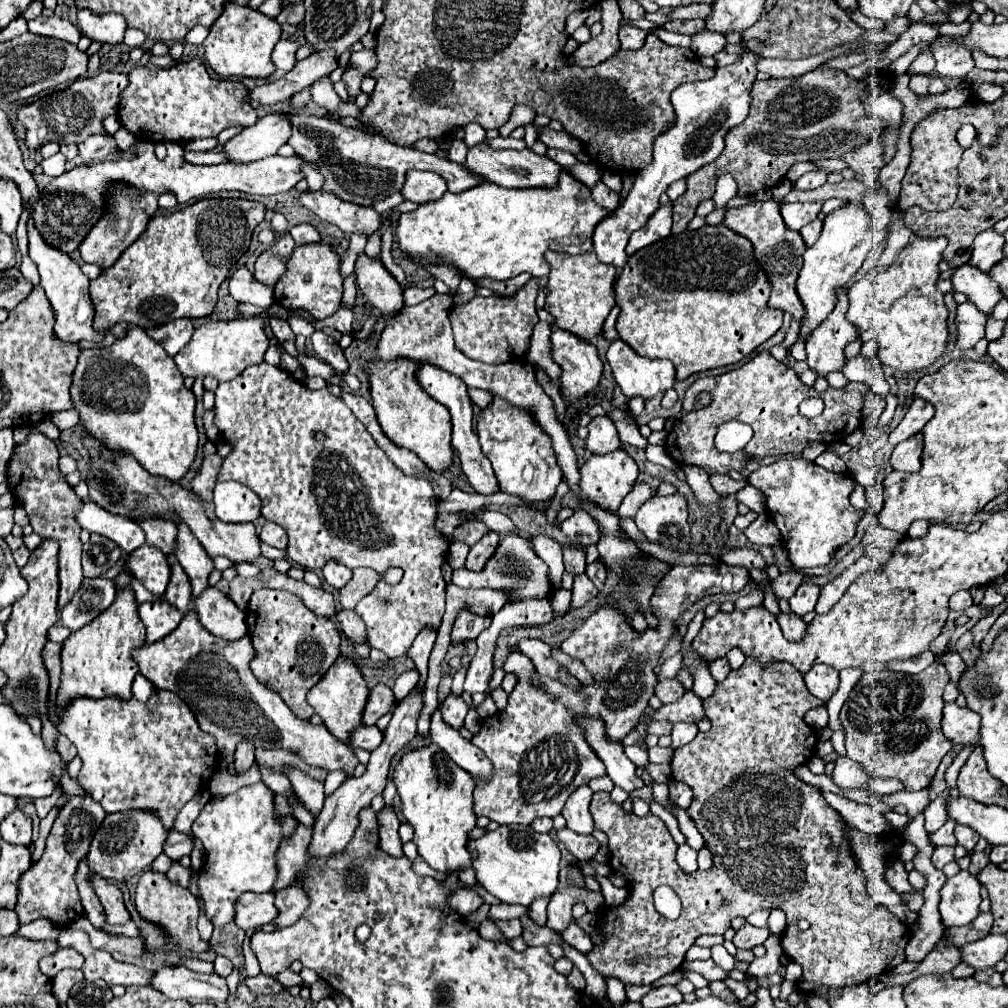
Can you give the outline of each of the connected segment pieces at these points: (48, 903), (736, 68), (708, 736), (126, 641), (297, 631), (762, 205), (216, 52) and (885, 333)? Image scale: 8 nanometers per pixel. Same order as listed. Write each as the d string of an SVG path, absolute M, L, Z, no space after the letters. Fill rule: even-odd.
M91 796L69 798L61 806L61 810L53 822L51 834L47 838L43 858L23 874L23 880L21 880L23 900L19 900L17 908L15 908L21 924L33 922L35 918L45 916L45 918L53 920L57 926L67 926L69 922L83 916L83 906L81 906L77 884L75 884L75 872L77 872L79 862L87 856L89 844L91 844L95 832L99 830L103 818L105 818L103 808L99 808L99 804L95 804L95 800L91 800Z
M747 50L741 56L739 64L717 68L717 74L711 80L681 84L671 94L671 104L675 108L675 124L655 138L653 162L637 172L633 190L615 210L615 216L609 216L607 220L603 220L603 224L599 224L599 228L595 228L593 252L599 256L601 262L611 264L615 268L623 268L627 264L625 246L629 242L631 232L639 230L655 212L655 208L659 208L659 196L667 190L667 186L713 162L723 152L725 136L729 134L729 130L739 126L749 114L751 86L757 76L755 62L757 56Z
M747 658L739 670L729 672L729 676L715 686L715 692L705 698L703 704L707 708L707 718L711 720L711 730L697 732L693 742L675 750L671 778L693 790L693 804L687 812L713 854L713 866L705 872L697 870L685 874L675 862L673 836L663 820L653 814L639 818L625 812L621 804L615 804L609 798L609 792L595 792L591 800L595 828L607 834L611 852L609 866L613 872L619 872L629 880L631 896L625 904L607 910L607 924L603 926L605 944L603 948L593 948L587 956L593 968L605 978L619 978L623 984L653 984L657 978L681 968L685 952L693 946L697 936L723 934L729 928L729 922L737 916L747 918L761 908L781 908L787 916L787 930L781 936L781 942L785 944L781 946L785 956L803 968L803 976L797 982L801 994L817 992L819 986L843 988L861 984L883 972L891 972L897 966L893 960L905 960L903 950L911 938L911 930L867 894L867 878L859 860L849 850L847 842L851 840L847 838L845 822L839 812L825 802L821 790L807 786L793 776L793 768L807 762L815 754L817 744L817 732L803 722L803 714L811 708L825 706L825 702L809 694L803 674L791 664L779 662L759 668L755 660ZM833 842L841 844L831 848ZM661 884L671 886L681 900L681 916L677 920L661 918L653 906L653 890ZM801 918L809 920L811 926L807 930L797 928Z
M131 586L119 588L113 604L101 612L87 628L79 632L71 632L71 636L63 642L61 648L61 686L57 692L57 704L63 708L71 696L119 696L123 700L131 698L131 684L135 674L139 672L135 660L131 658L131 650L143 646L143 622L137 614L137 602Z
M257 590L251 594L247 606L247 626L255 648L255 658L249 666L253 676L273 692L279 692L297 718L309 720L315 710L307 704L305 694L323 678L327 668L341 654L341 638L335 622L313 614L301 598L291 592Z
M773 200L751 202L743 208L729 208L727 214L725 214L723 224L753 242L755 256L763 264L763 268L765 268L765 272L767 272L767 276L773 284L773 292L771 292L771 298L769 298L771 308L788 310L788 313L793 316L793 322L798 325L805 314L805 309L803 304L799 304L799 296L795 294L795 280L799 276L799 268L803 266L803 252L807 248L805 248L805 242L803 242L801 234L789 230L783 224L779 208L781 206Z
M227 4L225 12L211 26L209 36L203 42L205 60L221 78L229 76L267 78L275 72L275 64L271 62L271 52L279 38L281 38L281 28L273 18L261 14L259 10L251 10L247 6Z
M941 236L941 238L913 238L913 240L897 254L897 260L895 260L895 264L893 264L889 270L885 270L885 272L881 272L881 274L871 272L871 274L867 274L865 278L861 278L859 282L855 282L855 284L849 288L849 292L847 292L847 296L849 296L847 320L851 320L851 324L855 324L855 326L861 328L861 330L875 330L877 342L879 342L879 360L881 360L881 364L891 366L891 368L901 370L901 372L915 372L915 370L923 370L923 368L931 366L931 364L945 352L945 346L947 346L947 342L949 342L949 330L947 330L949 310L947 310L947 306L945 306L945 302L943 302L943 294L937 290L937 278L939 278L939 268L937 268L937 264L941 262L941 254L943 254L945 246L947 246L947 242L943 240L943 236Z

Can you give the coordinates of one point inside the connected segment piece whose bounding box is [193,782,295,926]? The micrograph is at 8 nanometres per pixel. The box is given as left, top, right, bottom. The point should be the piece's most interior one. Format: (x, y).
(240, 834)

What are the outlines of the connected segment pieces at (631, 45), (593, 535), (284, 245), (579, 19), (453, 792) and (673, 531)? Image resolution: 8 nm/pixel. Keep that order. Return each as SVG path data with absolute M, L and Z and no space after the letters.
M623 26L619 30L619 42L621 42L621 48L623 50L639 50L645 42L645 36L647 32L635 28L635 26Z
M577 510L571 518L567 518L563 524L561 524L561 530L563 534L575 542L575 544L581 544L581 546L589 546L589 544L597 544L599 538L601 538L601 530L599 530L599 524L595 522L595 518L585 512L585 510Z
M283 234L271 250L267 250L263 256L257 258L255 264L255 278L259 282L263 282L265 286L273 286L277 282L277 278L285 272L285 262L289 258L289 254L293 252L295 242L291 240L289 234Z
M587 10L573 12L571 16L567 16L567 24L565 24L565 36L567 36L567 38L571 38L571 36L573 36L573 32L575 32L579 26L583 26L585 18L587 18Z
M429 744L419 750L405 752L395 766L393 782L397 794L401 796L401 806L407 822L413 826L413 842L423 860L437 872L451 874L457 868L469 868L475 858L473 852L465 848L467 834L475 828L473 812L473 788L475 780L467 776L439 746Z
M681 494L649 498L639 508L635 524L651 542L659 542L669 550L689 550L691 530L687 524L687 502Z

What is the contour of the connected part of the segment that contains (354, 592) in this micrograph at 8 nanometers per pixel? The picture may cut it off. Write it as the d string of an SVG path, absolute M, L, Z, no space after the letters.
M357 568L353 570L351 582L339 592L339 600L343 608L355 608L363 596L367 596L375 584L379 582L379 574L369 568Z

